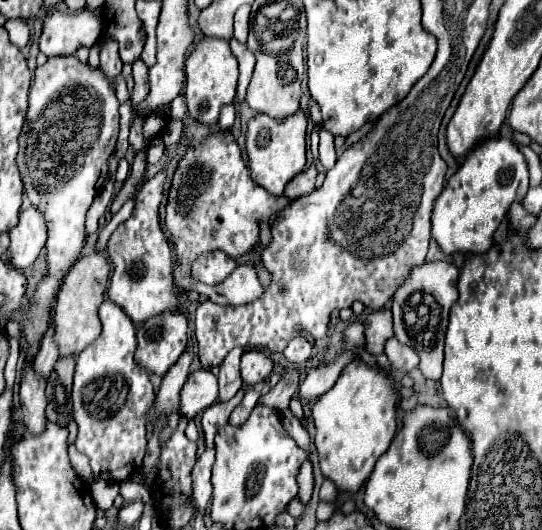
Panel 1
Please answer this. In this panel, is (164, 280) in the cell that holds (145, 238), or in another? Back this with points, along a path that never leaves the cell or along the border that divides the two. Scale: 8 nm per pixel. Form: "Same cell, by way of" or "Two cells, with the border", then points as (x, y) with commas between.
Same cell, by way of (156, 265), (160, 283)

